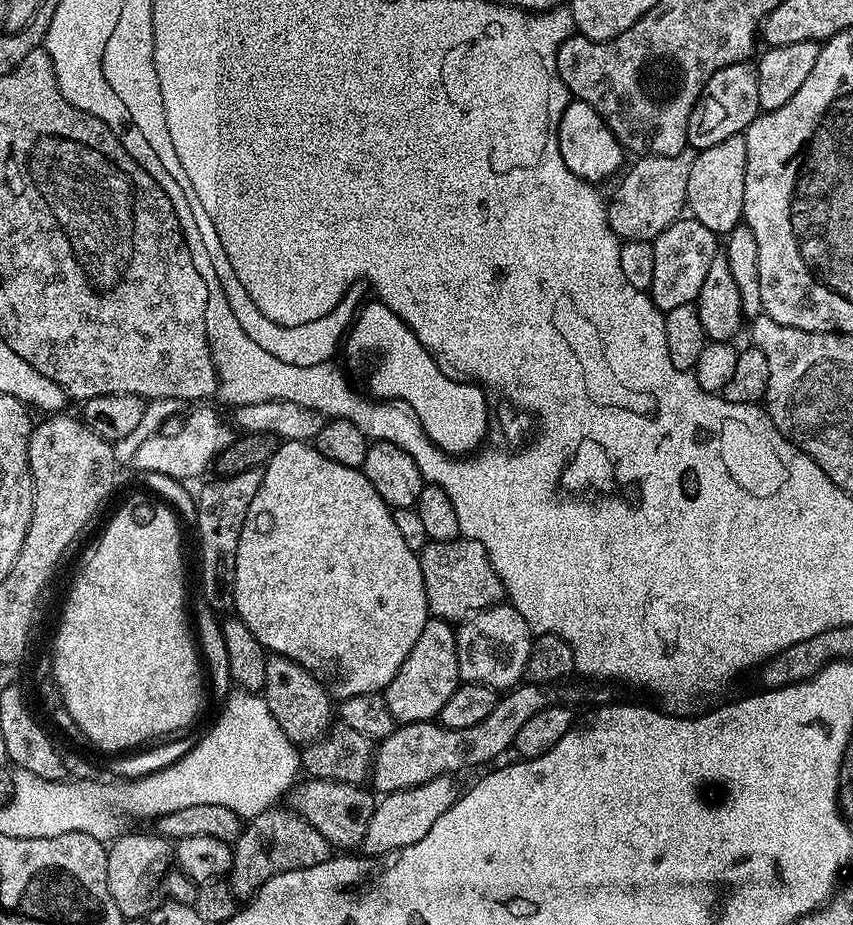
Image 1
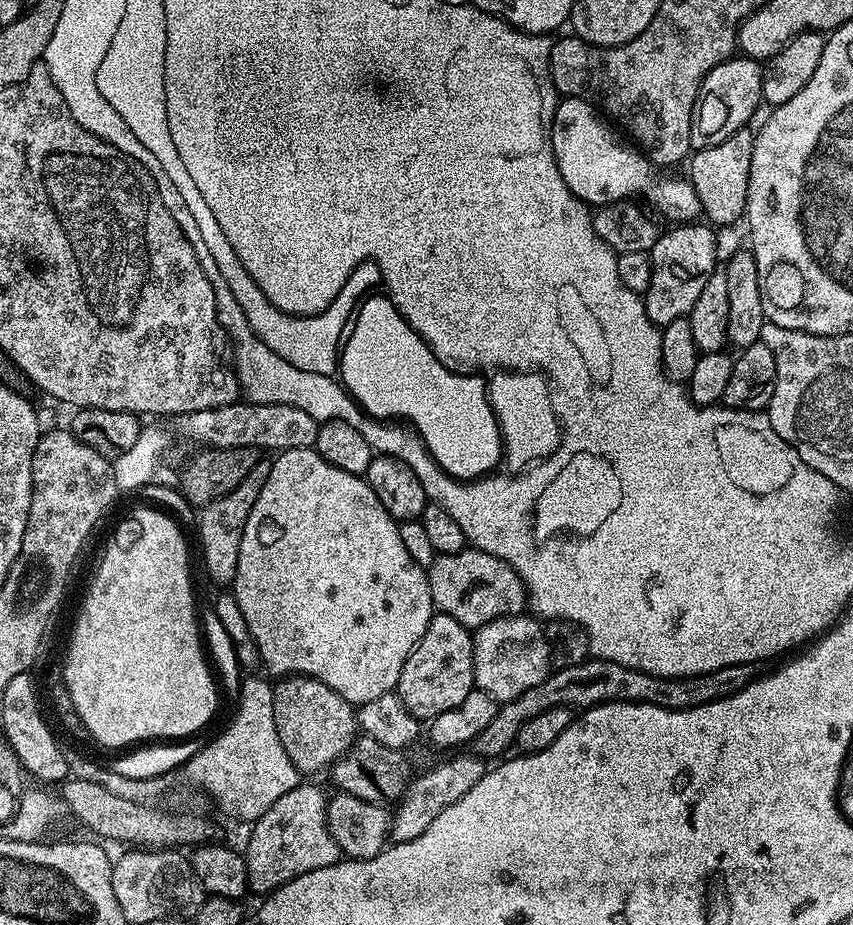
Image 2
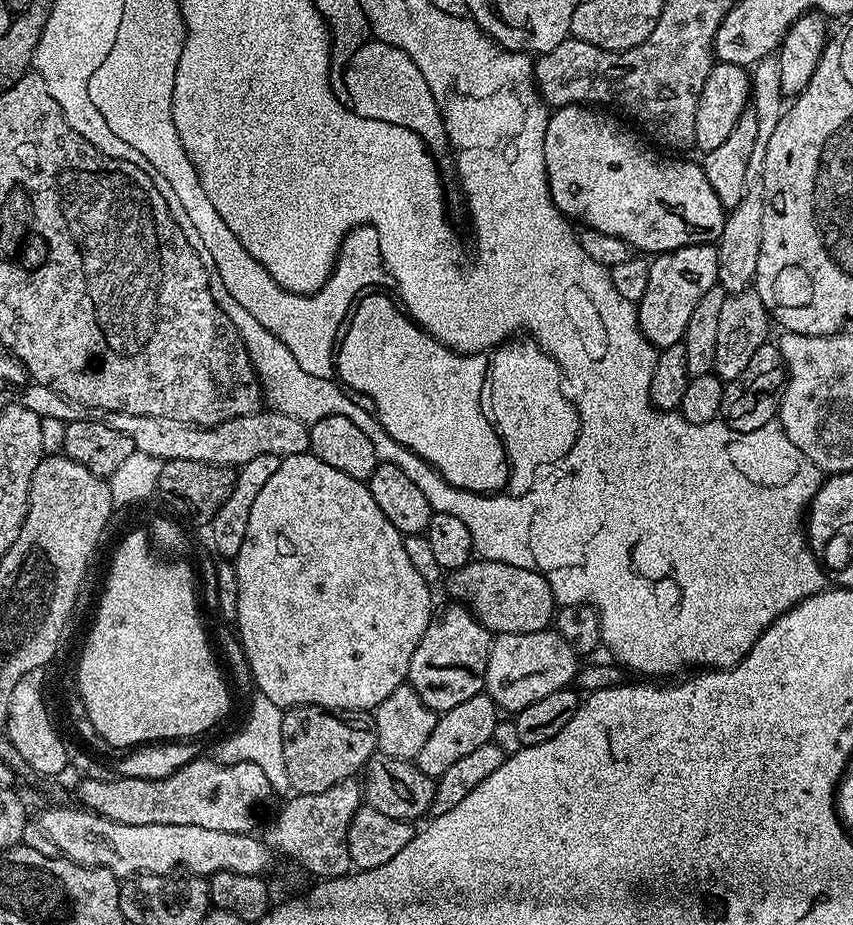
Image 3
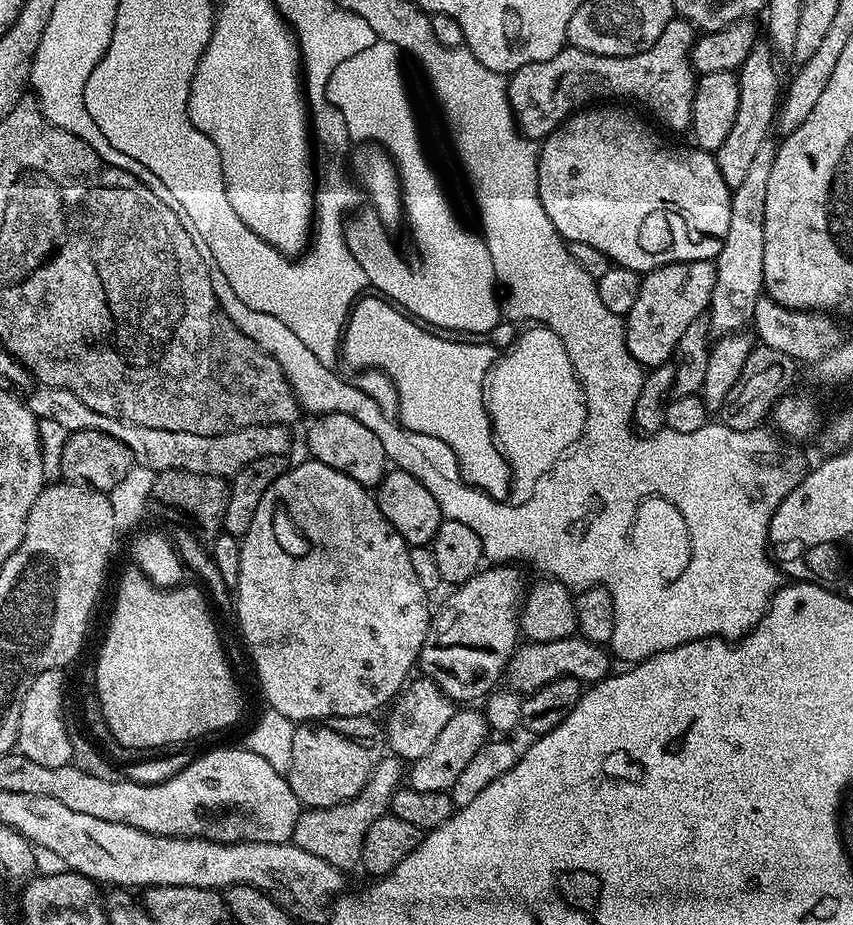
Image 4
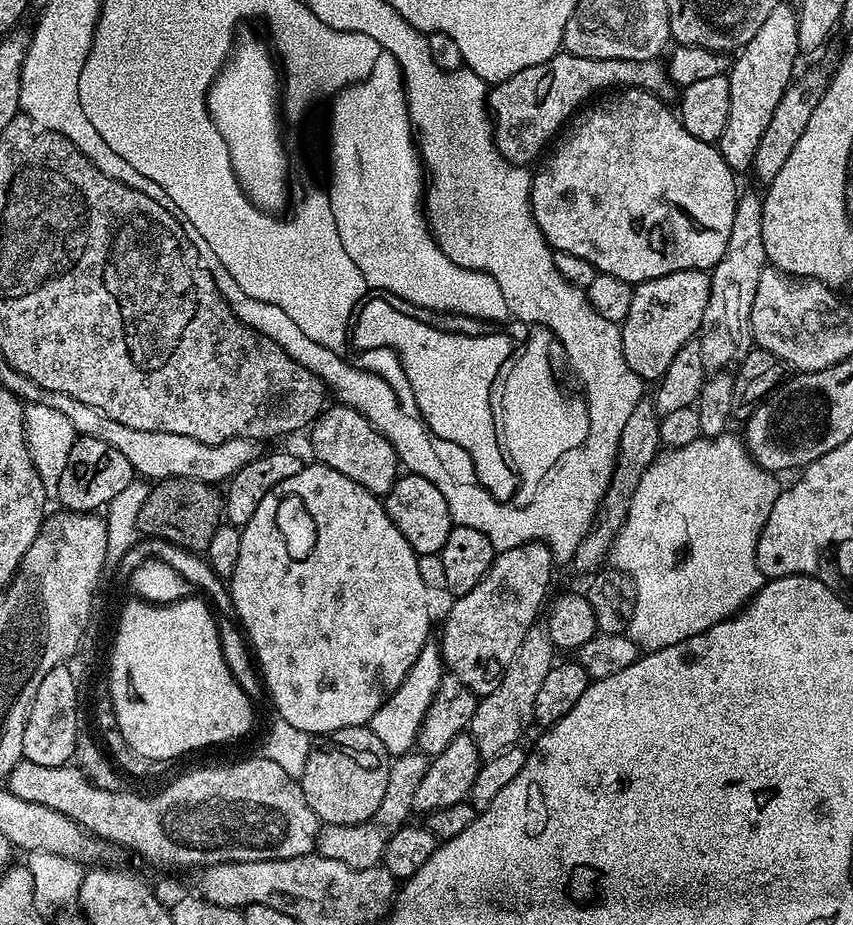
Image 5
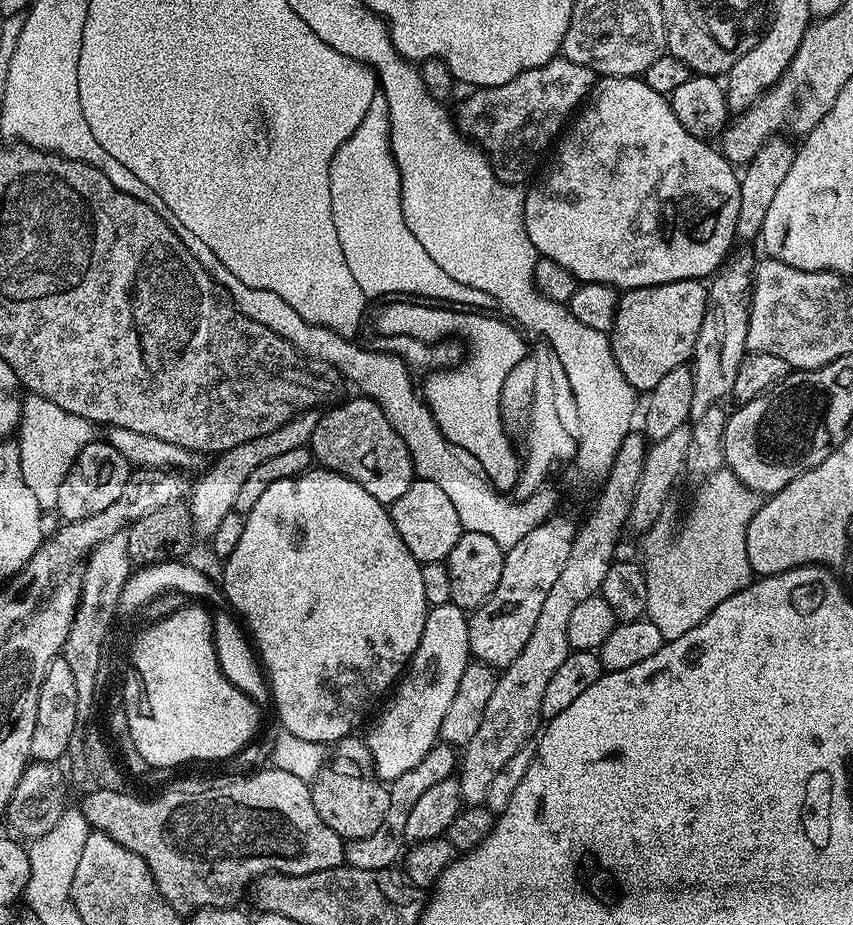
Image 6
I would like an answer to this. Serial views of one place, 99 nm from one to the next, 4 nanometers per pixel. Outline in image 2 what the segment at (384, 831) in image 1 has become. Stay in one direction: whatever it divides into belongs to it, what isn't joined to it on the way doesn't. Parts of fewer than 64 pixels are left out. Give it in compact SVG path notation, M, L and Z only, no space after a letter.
M475 754L456 756L453 760L448 760L445 764L440 764L437 768L422 773L417 780L413 779L411 784L405 788L404 795L399 797L397 804L400 805L397 806L396 812L394 808L391 813L391 839L401 844L418 838L418 834L422 834L422 830L426 830L426 826L430 826L430 822L434 822L434 818L438 818L442 810L446 810L446 806L458 802L458 798L462 798L462 794L466 794L470 786L474 786L484 777L486 771L484 764L485 761Z

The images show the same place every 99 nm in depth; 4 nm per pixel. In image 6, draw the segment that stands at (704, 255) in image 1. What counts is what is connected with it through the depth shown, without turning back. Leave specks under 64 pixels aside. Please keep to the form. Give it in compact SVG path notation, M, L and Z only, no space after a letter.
M699 279L675 280L669 284L654 284L651 288L634 288L625 291L619 297L616 309L616 320L610 329L612 353L614 362L618 362L618 370L635 388L637 393L647 394L651 392L658 382L662 382L665 374L670 374L678 366L688 364L692 358L692 351L696 349L698 330L704 321L704 310L710 303L709 293Z

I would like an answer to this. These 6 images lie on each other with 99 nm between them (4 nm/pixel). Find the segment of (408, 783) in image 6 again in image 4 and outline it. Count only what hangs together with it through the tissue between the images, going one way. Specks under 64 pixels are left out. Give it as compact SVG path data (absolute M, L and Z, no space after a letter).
M385 755L368 785L352 800L333 808L309 808L301 811L292 840L302 850L322 858L322 862L330 862L330 866L341 870L357 867L370 826L374 826L374 822L385 815L386 810L391 809L392 796L401 787L405 776L406 768L400 757Z

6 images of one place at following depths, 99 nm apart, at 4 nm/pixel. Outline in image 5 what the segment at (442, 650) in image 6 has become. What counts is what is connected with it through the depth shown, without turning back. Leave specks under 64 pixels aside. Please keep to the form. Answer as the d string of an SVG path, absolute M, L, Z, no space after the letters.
M429 642L418 654L414 666L406 674L406 678L398 686L398 690L385 699L383 706L372 715L370 729L386 746L386 750L393 756L402 756L416 743L416 735L432 704L432 698L440 689L440 682L446 675L444 662L440 658L439 647Z

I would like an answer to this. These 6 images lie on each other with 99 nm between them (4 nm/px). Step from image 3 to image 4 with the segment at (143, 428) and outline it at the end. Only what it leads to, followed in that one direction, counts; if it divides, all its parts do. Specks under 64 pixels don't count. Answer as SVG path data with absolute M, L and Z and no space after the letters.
M43 386L33 387L33 392L26 396L28 409L35 414L37 421L49 420L50 422L59 422L67 432L77 432L78 430L98 430L102 434L110 434L110 438L118 438L122 446L130 450L133 461L141 468L148 468L151 472L165 472L166 470L190 470L194 474L214 474L231 478L236 475L242 466L254 462L254 458L266 458L267 456L288 456L292 448L292 436L287 427L282 424L267 424L266 426L246 426L242 430L234 430L226 434L217 436L203 436L202 434L190 434L182 430L154 430L150 426L138 426L137 424L128 424L118 418L106 418L106 414L98 414L82 402L70 390L61 388L45 388Z

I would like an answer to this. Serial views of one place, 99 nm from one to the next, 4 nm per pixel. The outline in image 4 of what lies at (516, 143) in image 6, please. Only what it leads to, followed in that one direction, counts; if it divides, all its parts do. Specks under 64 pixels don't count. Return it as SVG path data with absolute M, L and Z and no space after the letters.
M674 18L668 23L666 30L662 30L662 38L658 38L658 42L654 42L654 46L650 46L650 50L642 50L633 56L603 56L602 54L587 52L581 48L565 46L561 52L554 54L554 58L546 58L542 62L530 62L526 66L522 66L517 72L511 73L508 80L508 101L512 107L512 114L516 117L517 129L527 136L529 141L540 142L543 141L544 137L550 135L557 126L564 123L573 112L583 109L593 102L628 102L624 100L633 100L634 103L641 104L646 111L653 112L670 131L687 133L692 127L692 99L696 93L696 81L698 79L698 73L692 66L692 45L696 43L697 35L697 29L693 28L688 21Z

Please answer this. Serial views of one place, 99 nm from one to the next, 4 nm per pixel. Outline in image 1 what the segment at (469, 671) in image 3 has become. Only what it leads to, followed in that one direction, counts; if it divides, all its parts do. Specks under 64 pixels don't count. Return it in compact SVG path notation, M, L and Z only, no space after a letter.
M430 618L414 642L414 650L406 654L406 662L398 666L391 682L382 693L390 714L400 724L417 724L423 720L432 722L437 719L450 699L450 694L462 683L458 664L458 642L456 628L449 621Z

